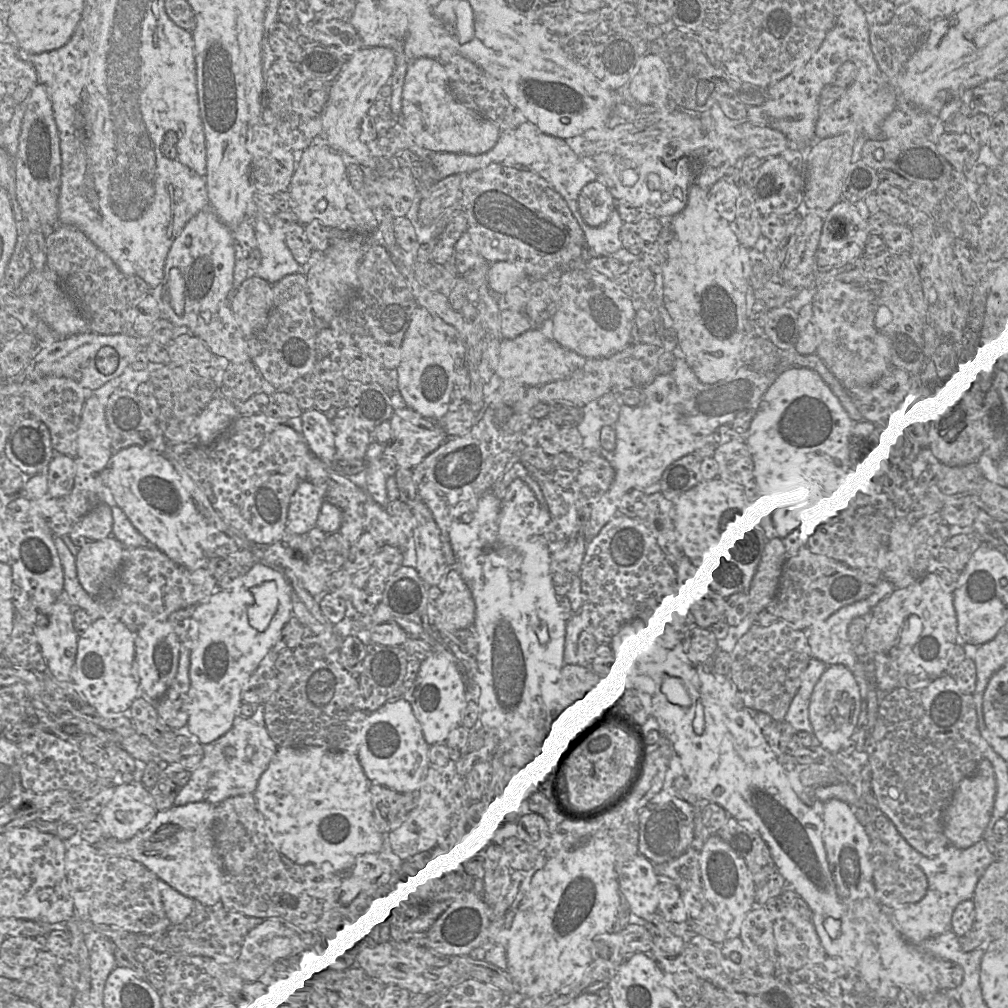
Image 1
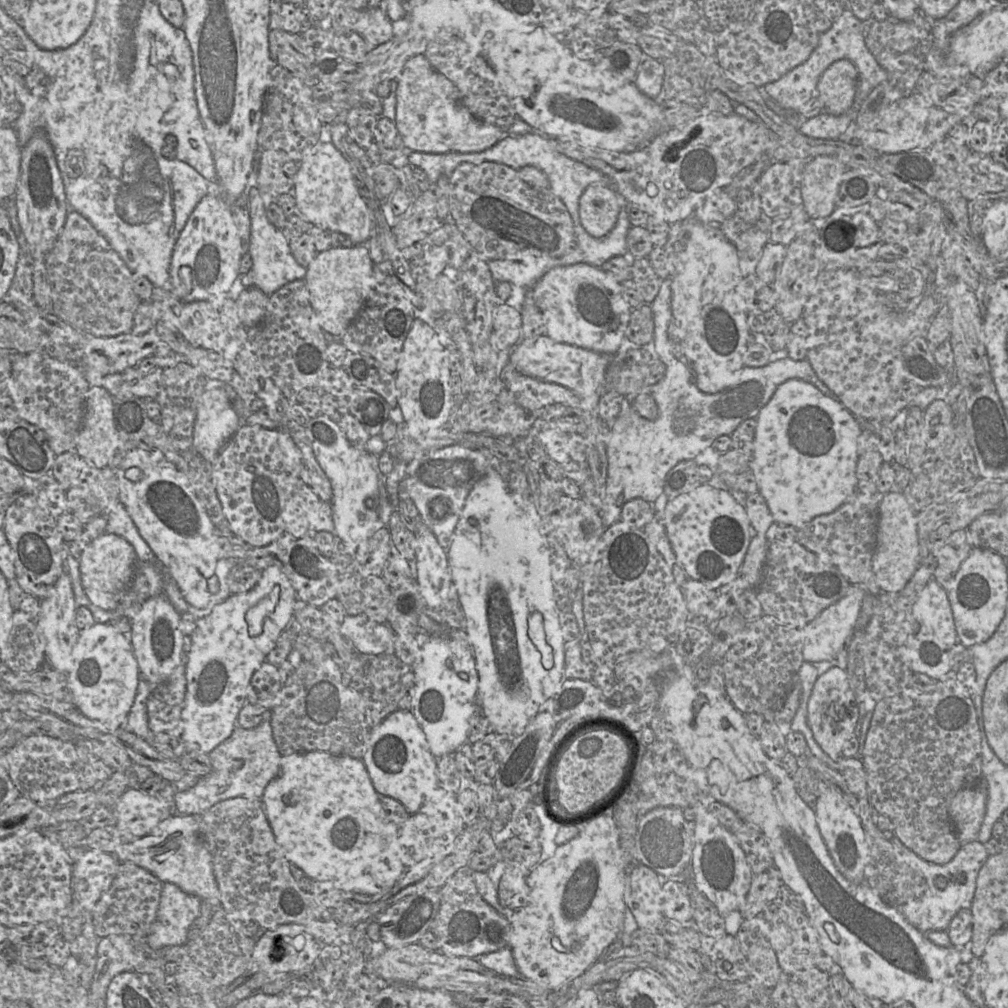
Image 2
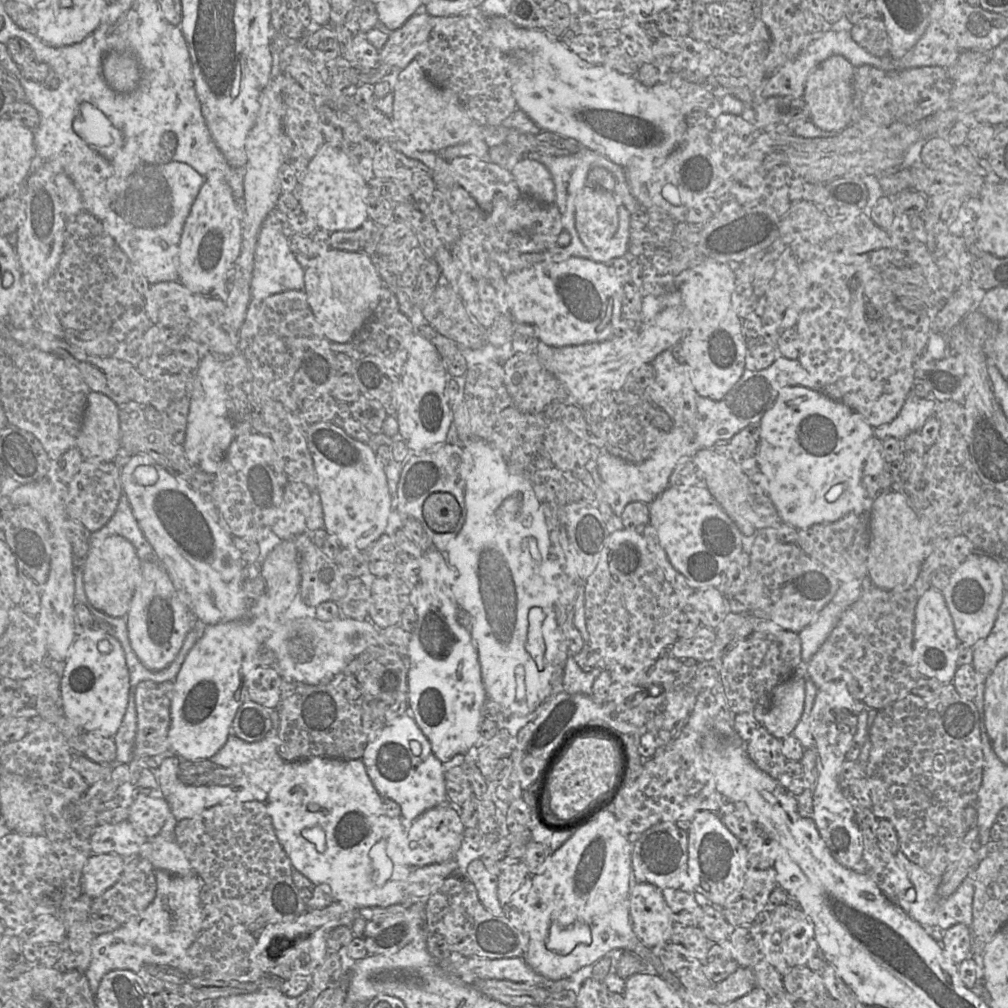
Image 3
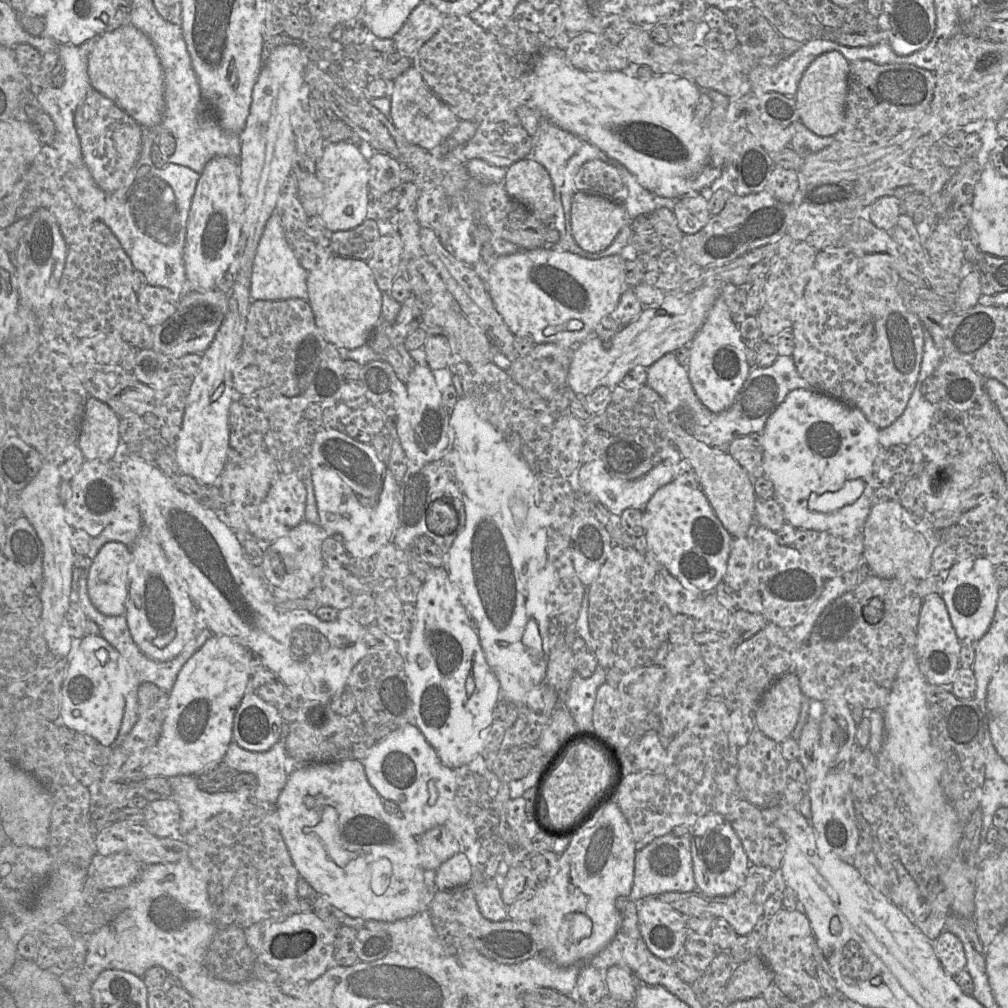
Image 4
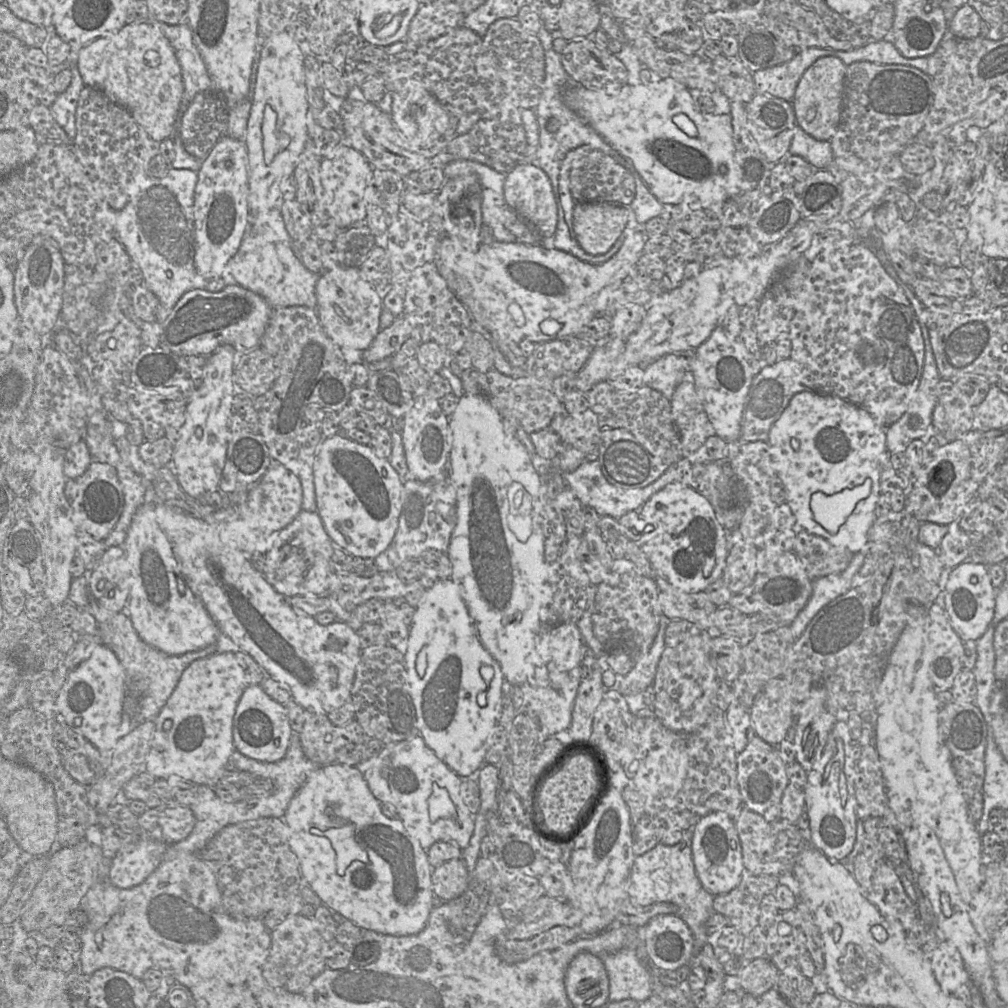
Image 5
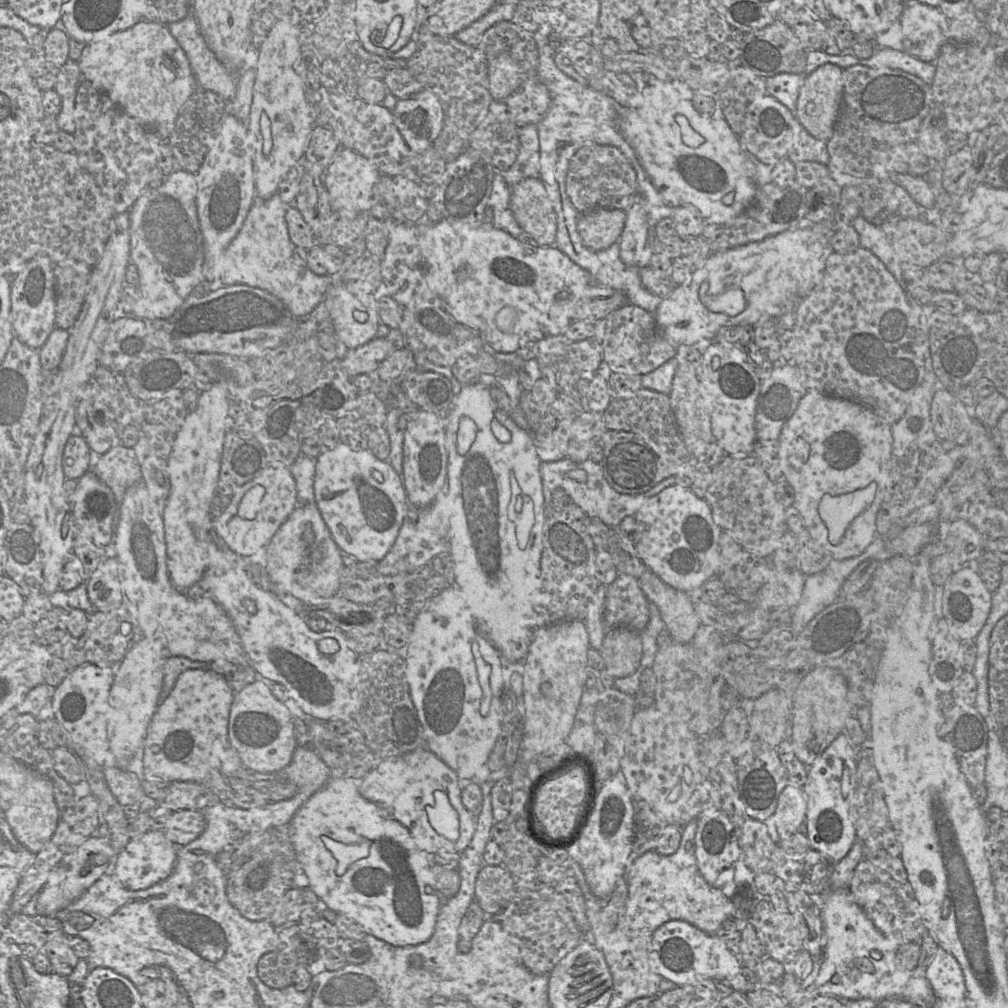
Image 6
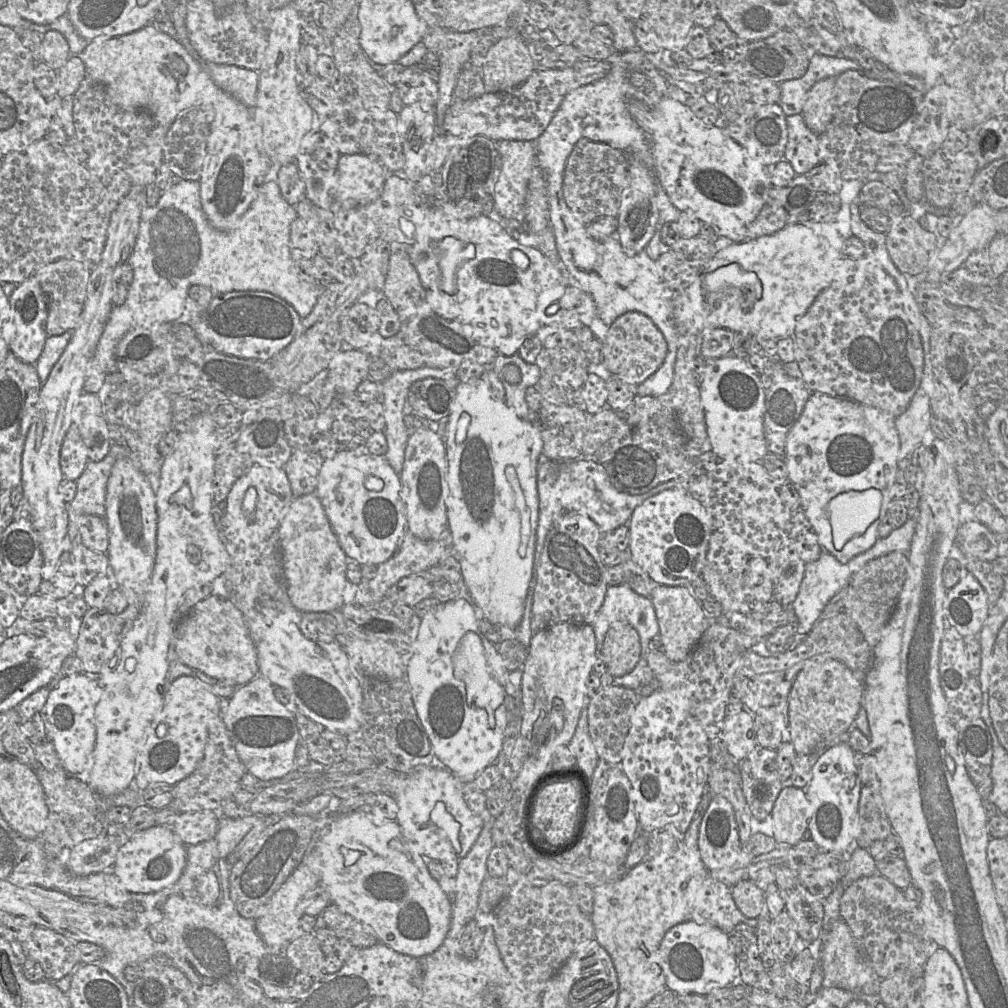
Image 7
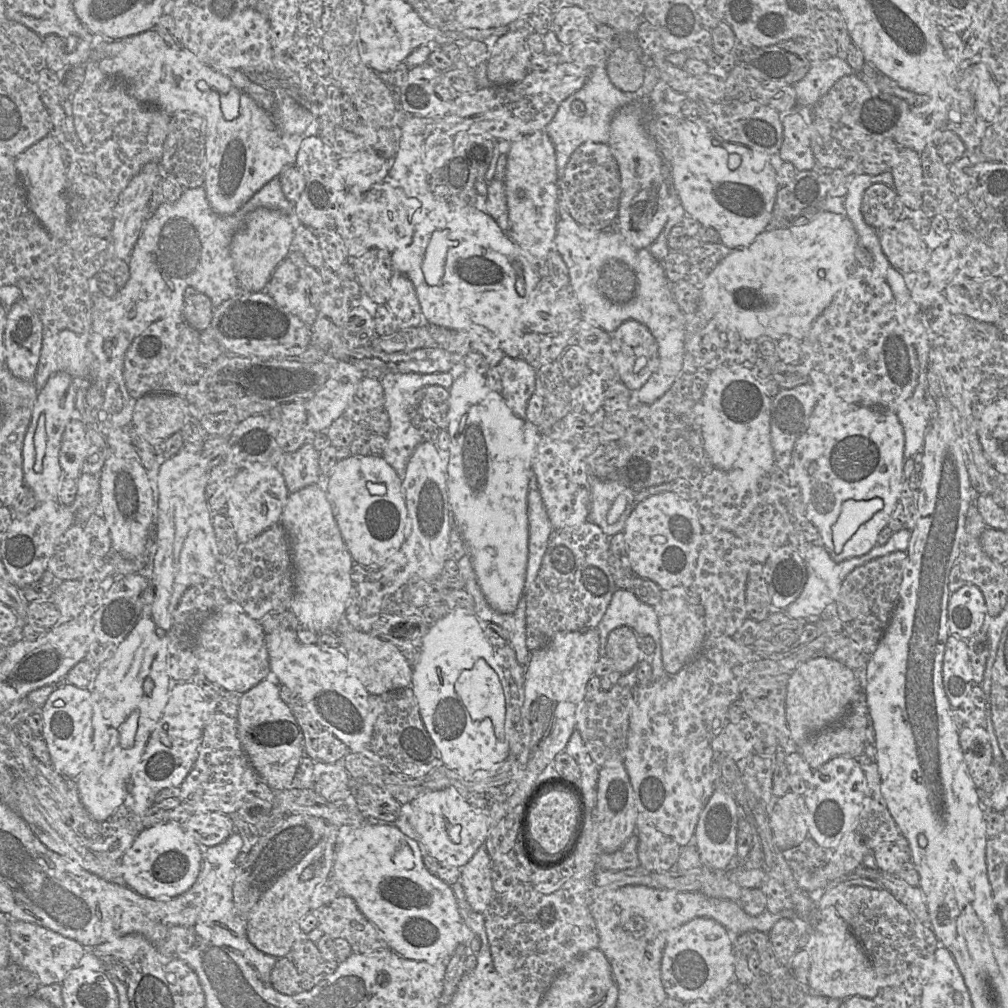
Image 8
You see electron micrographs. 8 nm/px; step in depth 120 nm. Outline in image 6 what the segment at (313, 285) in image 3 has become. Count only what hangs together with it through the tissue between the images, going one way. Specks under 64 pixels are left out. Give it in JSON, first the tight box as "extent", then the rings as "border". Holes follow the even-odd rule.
{"extent":[324,284,380,349],"border":[[[354,284],[332,285],[324,297],[325,304],[338,338],[349,349],[360,347],[376,337],[380,318],[378,312],[378,300],[373,293],[354,288]]]}

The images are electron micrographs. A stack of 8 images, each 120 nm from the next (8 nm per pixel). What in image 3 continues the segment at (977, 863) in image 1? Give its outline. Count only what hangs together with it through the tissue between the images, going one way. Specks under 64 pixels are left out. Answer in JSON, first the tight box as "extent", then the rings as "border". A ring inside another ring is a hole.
{"extent":[895,849,974,930],"border":[[[900,849],[895,853],[895,861],[913,884],[912,888],[908,889],[905,893],[905,899],[909,901],[910,904],[905,903],[902,897],[895,900],[898,900],[899,903],[903,905],[901,909],[912,919],[921,925],[938,926],[941,930],[945,930],[956,923],[962,923],[968,927],[971,926],[972,901],[974,895],[973,874],[966,876],[950,896],[941,898],[937,895],[937,888],[941,881],[941,876],[924,871],[917,864],[910,861]]]}

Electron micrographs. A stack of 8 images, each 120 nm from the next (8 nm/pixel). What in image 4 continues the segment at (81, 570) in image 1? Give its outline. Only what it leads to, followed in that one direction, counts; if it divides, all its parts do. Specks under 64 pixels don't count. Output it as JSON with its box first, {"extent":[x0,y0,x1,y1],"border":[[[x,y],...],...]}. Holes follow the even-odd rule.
{"extent":[87,541,131,614],"border":[[[118,541],[104,544],[92,559],[87,581],[88,595],[102,614],[125,614],[130,562],[131,547]]]}

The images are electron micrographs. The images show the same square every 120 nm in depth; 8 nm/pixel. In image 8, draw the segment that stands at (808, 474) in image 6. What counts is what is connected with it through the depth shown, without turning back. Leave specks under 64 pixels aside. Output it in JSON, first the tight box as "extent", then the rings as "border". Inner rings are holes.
{"extent":[787,396,905,562],"border":[[[835,396],[818,397],[817,403],[809,418],[805,431],[798,437],[792,452],[791,467],[787,473],[791,486],[798,486],[801,490],[805,505],[805,516],[817,528],[820,538],[819,544],[823,546],[836,562],[843,562],[850,558],[856,558],[867,554],[877,545],[877,537],[880,531],[888,525],[891,515],[898,502],[899,493],[904,481],[903,465],[905,461],[905,435],[903,427],[895,411],[878,407],[859,406],[856,403],[847,403],[843,399]]]}

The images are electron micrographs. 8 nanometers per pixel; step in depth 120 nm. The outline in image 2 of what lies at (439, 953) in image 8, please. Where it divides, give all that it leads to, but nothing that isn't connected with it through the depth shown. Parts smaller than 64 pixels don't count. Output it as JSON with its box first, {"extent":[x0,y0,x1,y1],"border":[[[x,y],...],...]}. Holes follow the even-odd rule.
{"extent":[261,751,405,896],"border":[[[324,751],[299,752],[280,758],[280,769],[278,775],[272,779],[264,789],[261,797],[266,817],[273,832],[278,846],[281,848],[286,859],[300,868],[311,880],[326,881],[343,892],[357,892],[371,896],[385,896],[395,885],[401,876],[405,866],[400,862],[398,829],[402,824],[395,825],[384,819],[378,803],[378,793],[375,791],[365,765],[361,759],[346,755],[334,755]]]}

